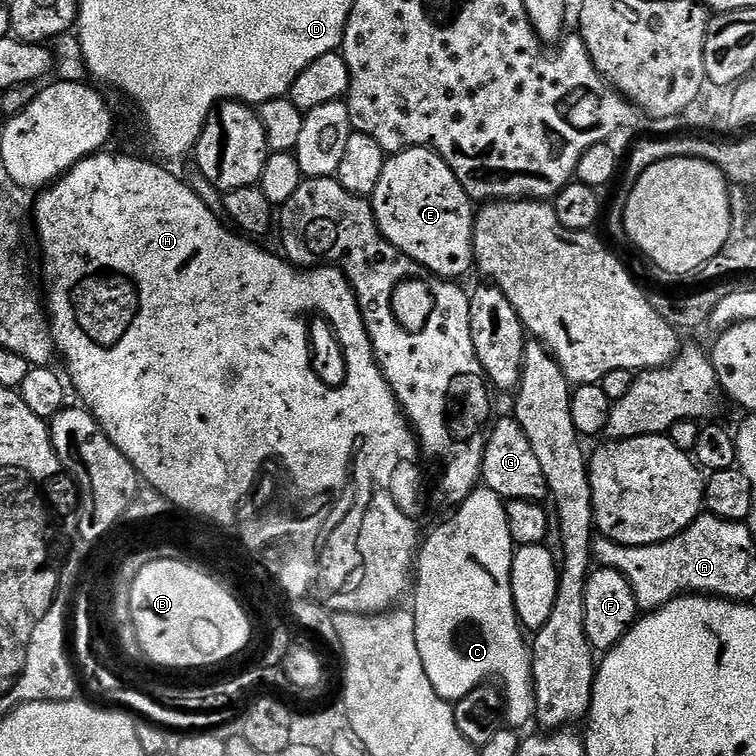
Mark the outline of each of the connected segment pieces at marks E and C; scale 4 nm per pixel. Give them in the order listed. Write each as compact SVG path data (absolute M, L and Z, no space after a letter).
M406 148L389 155L370 203L381 236L411 260L417 260L432 275L456 282L461 279L459 276L474 268L474 201L454 170L433 148Z
M477 486L453 512L456 513L445 524L438 525L429 538L427 535L418 553L414 613L424 669L436 692L449 702L460 700L496 676L503 682L507 723L514 728L523 728L535 719L536 695L531 645L524 641L526 629L516 613L512 593L514 541L508 521L508 505L494 490Z

